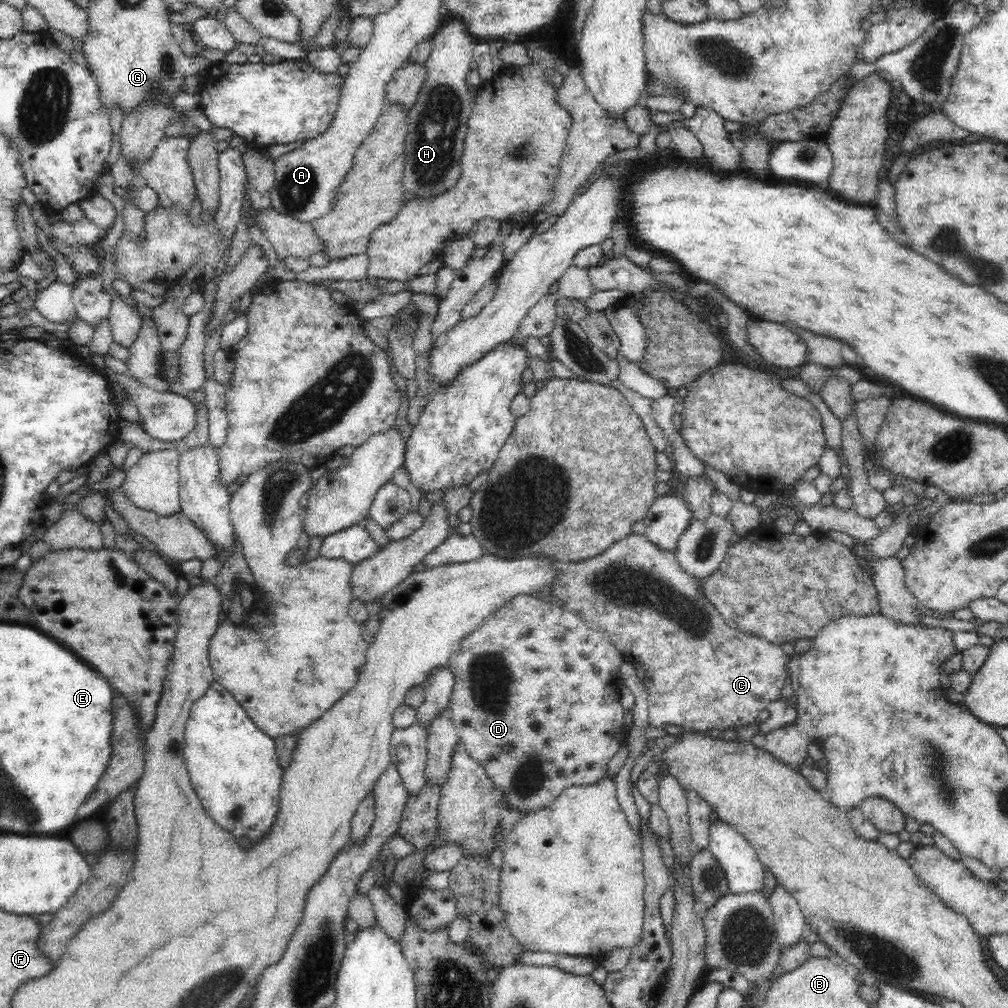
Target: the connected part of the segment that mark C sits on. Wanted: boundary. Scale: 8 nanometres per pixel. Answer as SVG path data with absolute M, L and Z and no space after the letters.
M630 533L600 556L565 565L551 589L553 601L577 613L591 628L605 632L624 661L644 670L650 727L675 724L695 731L738 728L756 722L768 703L781 698L788 656L780 645L728 627L714 605L698 591L694 577L680 567L673 552L655 546L645 534Z

